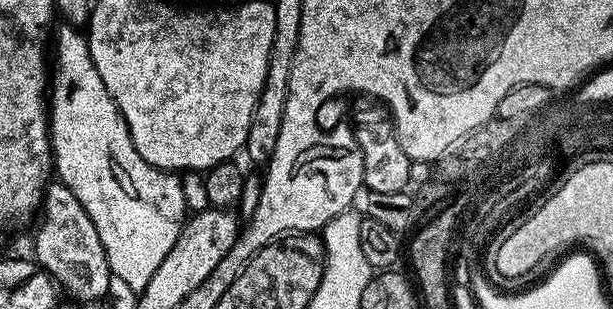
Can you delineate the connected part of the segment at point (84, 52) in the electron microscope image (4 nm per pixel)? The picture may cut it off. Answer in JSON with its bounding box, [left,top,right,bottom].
[48,25,188,293]

